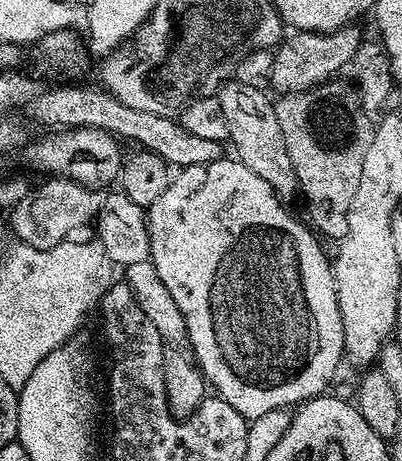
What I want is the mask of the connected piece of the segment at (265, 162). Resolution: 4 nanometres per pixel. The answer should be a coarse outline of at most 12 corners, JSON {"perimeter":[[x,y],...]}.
{"perimeter":[[264,89],[217,97],[238,161],[290,201],[298,182]]}

